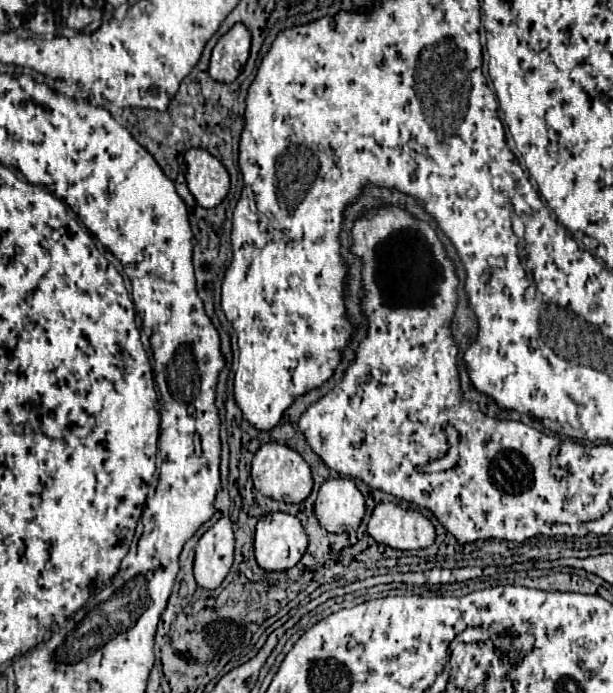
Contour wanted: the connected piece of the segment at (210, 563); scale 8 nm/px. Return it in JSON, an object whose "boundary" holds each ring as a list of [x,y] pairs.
{"boundary":[[[222,517],[214,523],[196,545],[194,577],[202,589],[216,589],[228,575],[234,561],[232,521]]]}

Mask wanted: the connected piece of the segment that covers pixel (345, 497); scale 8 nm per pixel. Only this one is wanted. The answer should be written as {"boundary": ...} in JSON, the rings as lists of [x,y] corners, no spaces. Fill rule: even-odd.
{"boundary":[[[328,479],[314,503],[314,513],[322,529],[330,533],[344,533],[358,529],[366,513],[364,497],[352,479]]]}

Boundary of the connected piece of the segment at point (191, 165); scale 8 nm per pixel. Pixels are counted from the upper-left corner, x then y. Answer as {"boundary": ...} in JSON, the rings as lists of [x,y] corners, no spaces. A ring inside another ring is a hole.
{"boundary":[[[188,149],[184,159],[190,193],[202,207],[216,207],[230,187],[226,167],[204,149]]]}

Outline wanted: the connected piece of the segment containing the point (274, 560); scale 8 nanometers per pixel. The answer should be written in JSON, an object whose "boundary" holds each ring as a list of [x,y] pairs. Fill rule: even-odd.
{"boundary":[[[290,513],[264,515],[256,525],[254,555],[264,571],[286,571],[294,567],[308,545],[302,523]]]}

